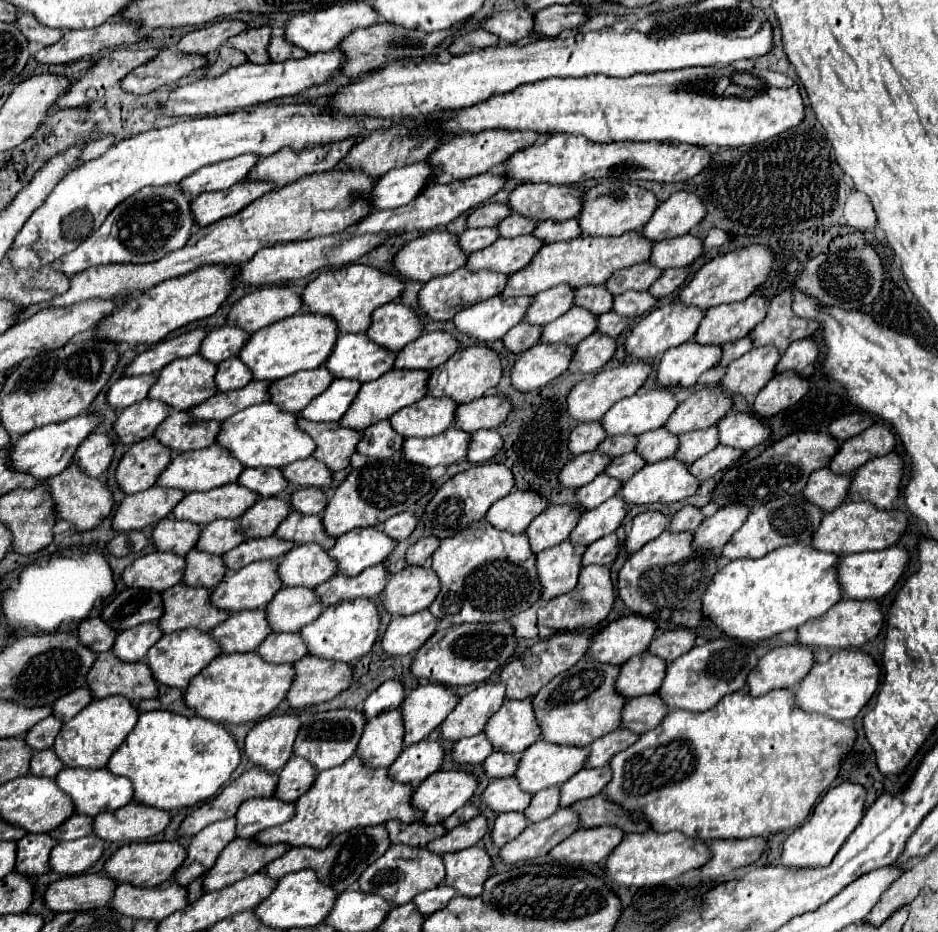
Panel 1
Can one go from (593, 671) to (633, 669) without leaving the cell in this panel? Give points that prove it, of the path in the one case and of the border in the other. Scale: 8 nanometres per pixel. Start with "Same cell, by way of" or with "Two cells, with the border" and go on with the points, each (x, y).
Two cells, with the border (621, 665), (621, 672), (620, 675), (617, 677), (616, 688), (617, 691), (622, 696), (625, 696), (627, 699)

